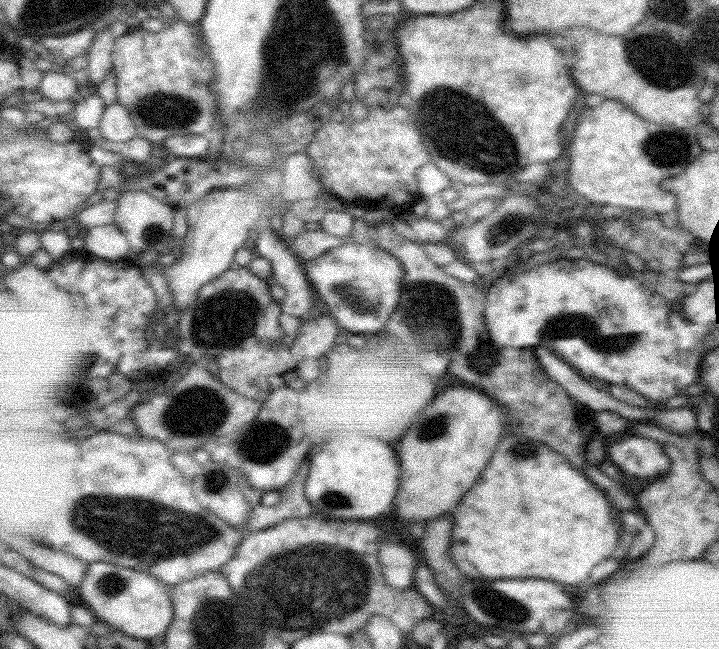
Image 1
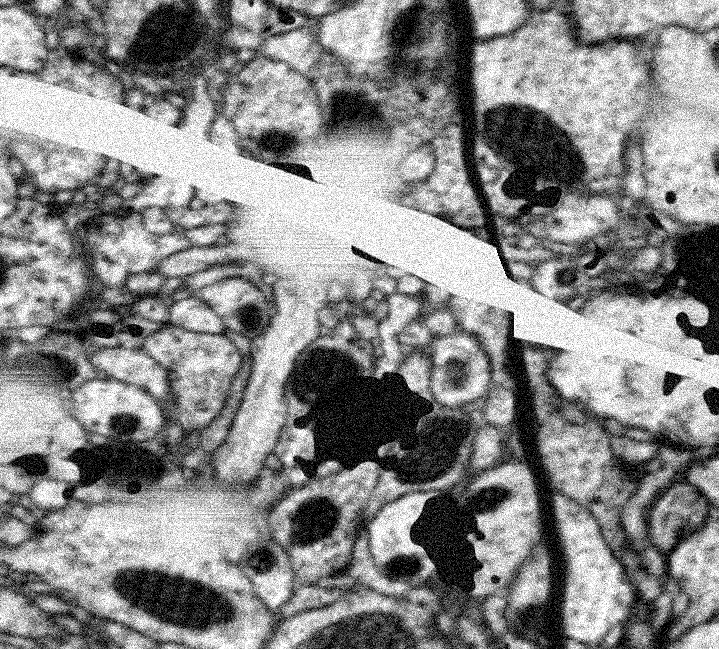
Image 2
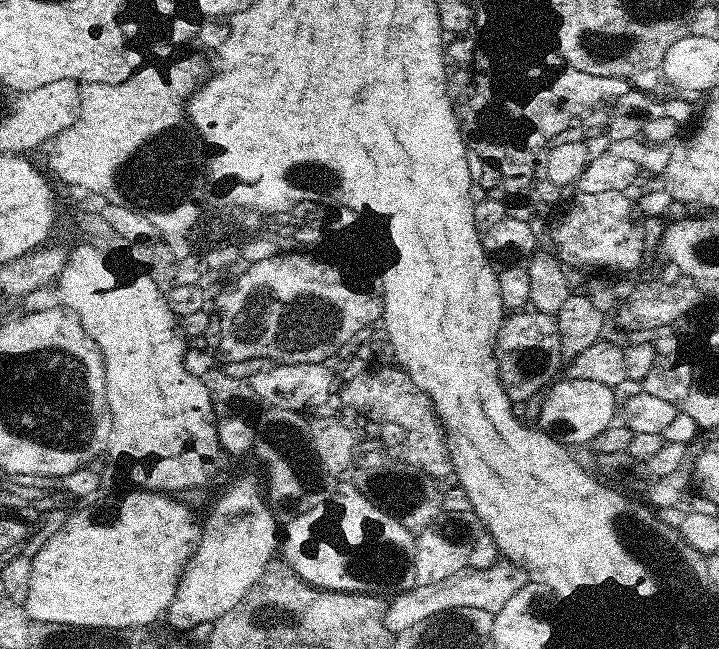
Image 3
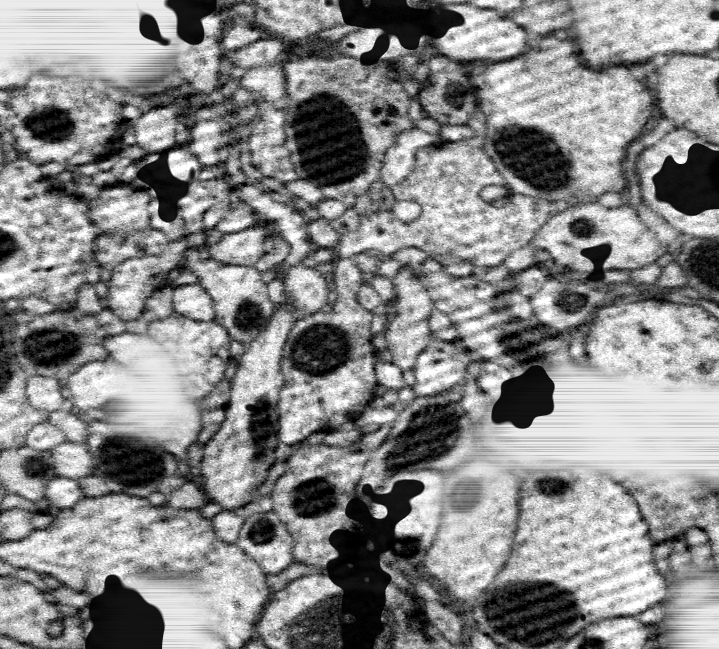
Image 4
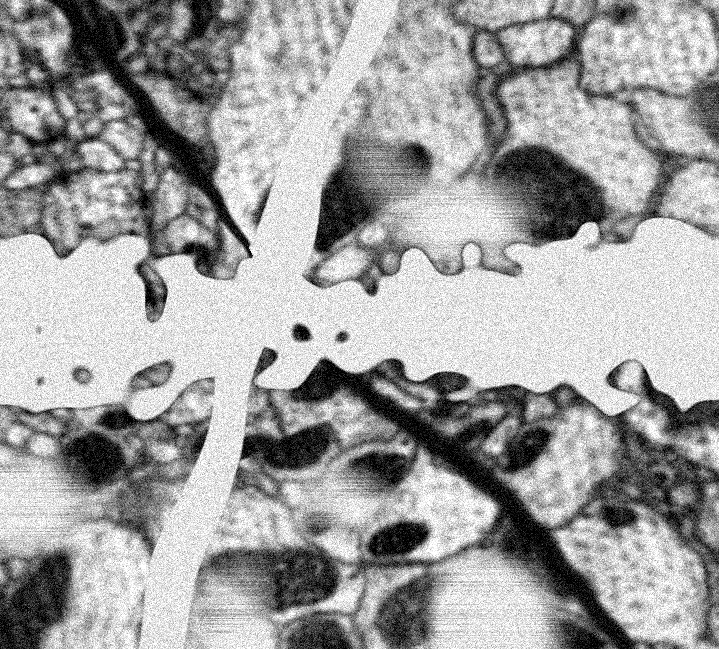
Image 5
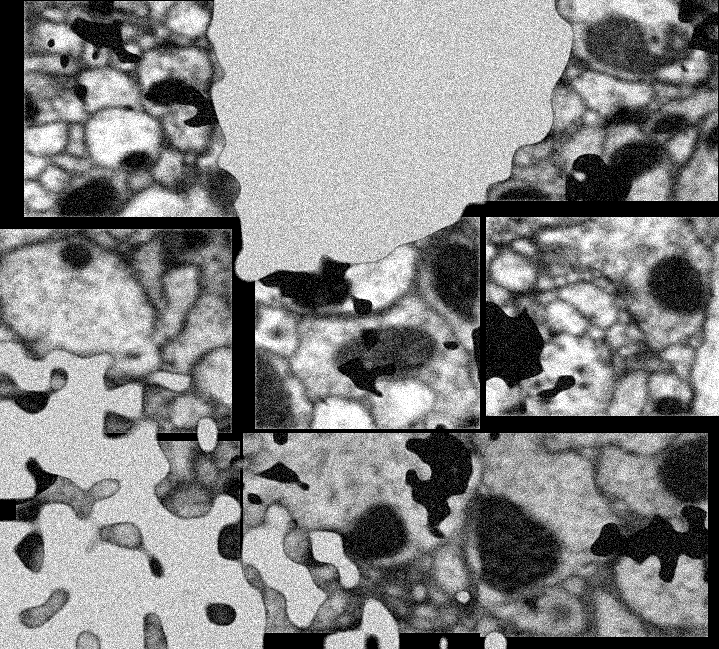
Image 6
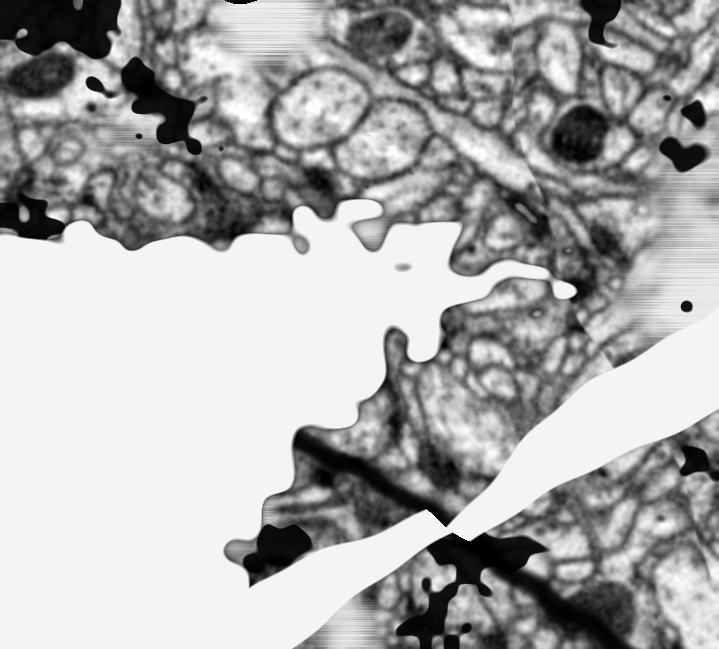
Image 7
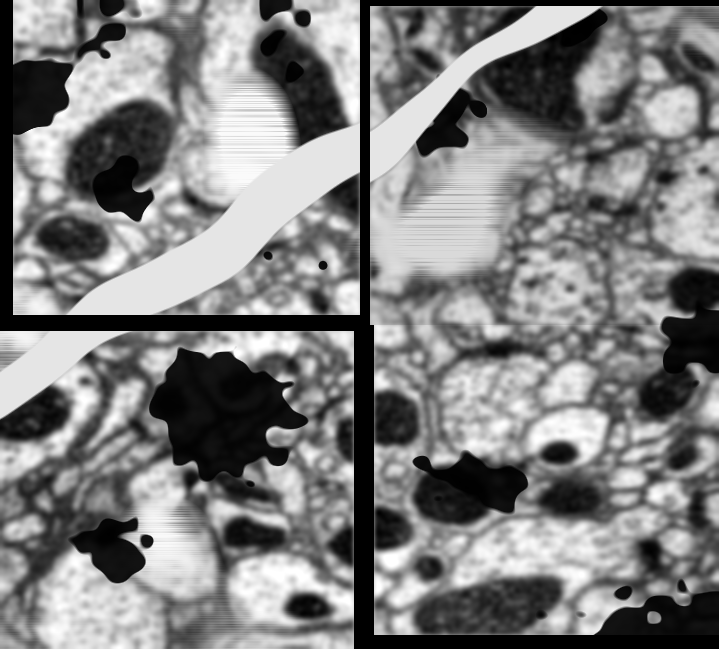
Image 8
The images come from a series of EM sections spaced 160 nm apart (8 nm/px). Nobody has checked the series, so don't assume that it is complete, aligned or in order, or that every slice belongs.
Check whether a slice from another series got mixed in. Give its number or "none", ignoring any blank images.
7

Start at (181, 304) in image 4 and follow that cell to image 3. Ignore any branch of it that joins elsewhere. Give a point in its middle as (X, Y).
(514, 285)

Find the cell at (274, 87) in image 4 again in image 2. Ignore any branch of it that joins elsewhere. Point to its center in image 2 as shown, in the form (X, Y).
(297, 47)

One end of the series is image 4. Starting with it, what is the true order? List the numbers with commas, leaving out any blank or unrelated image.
4, 2, 1, 8, 5, 6, 3

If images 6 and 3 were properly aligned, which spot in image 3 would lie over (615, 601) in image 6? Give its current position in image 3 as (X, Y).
(55, 230)

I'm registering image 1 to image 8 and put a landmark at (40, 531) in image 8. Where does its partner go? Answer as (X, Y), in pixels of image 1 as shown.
(606, 453)

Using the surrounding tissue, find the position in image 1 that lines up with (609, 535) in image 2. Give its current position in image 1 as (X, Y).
(590, 476)

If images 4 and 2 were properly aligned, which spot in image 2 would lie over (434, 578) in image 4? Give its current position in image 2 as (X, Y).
(438, 591)

